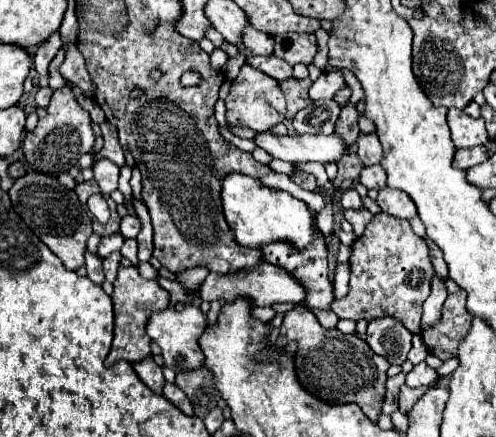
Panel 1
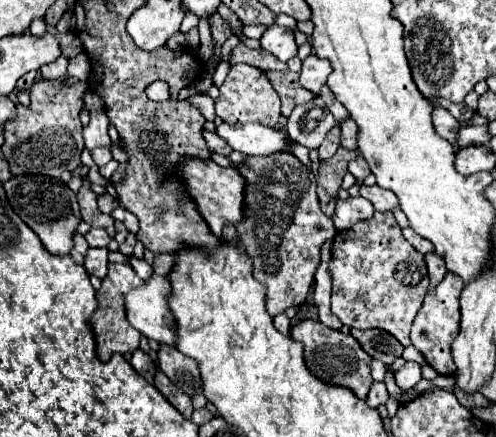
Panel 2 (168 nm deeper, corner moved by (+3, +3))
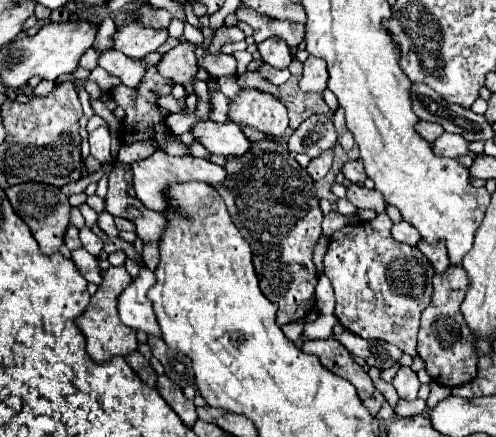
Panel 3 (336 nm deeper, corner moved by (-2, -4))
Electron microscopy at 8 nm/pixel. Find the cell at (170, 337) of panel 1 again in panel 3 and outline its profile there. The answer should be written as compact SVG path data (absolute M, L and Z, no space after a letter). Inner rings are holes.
M141 268L139 276L133 278L133 284L127 286L119 296L119 318L125 326L133 330L143 330L149 336L161 336L153 304L147 298L147 290L155 284L155 274L147 268Z

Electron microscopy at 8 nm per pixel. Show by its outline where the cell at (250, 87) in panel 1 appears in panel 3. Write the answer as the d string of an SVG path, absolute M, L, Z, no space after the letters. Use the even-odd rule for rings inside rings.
M241 88L239 94L229 100L227 118L239 126L257 128L271 138L283 136L289 126L285 104L273 94L255 88Z

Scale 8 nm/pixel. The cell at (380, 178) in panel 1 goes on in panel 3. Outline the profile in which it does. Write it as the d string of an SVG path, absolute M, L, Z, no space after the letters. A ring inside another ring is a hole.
M353 160L353 162L347 162L343 166L343 174L349 182L353 184L361 184L365 178L367 178L367 172L365 172L365 166L361 164L361 160Z

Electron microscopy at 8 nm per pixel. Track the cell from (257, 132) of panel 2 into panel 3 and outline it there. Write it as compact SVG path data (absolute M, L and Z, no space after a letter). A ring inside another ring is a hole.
M199 122L197 126L193 126L193 134L211 154L243 156L251 150L251 140L243 134L243 130L237 124L231 122Z

